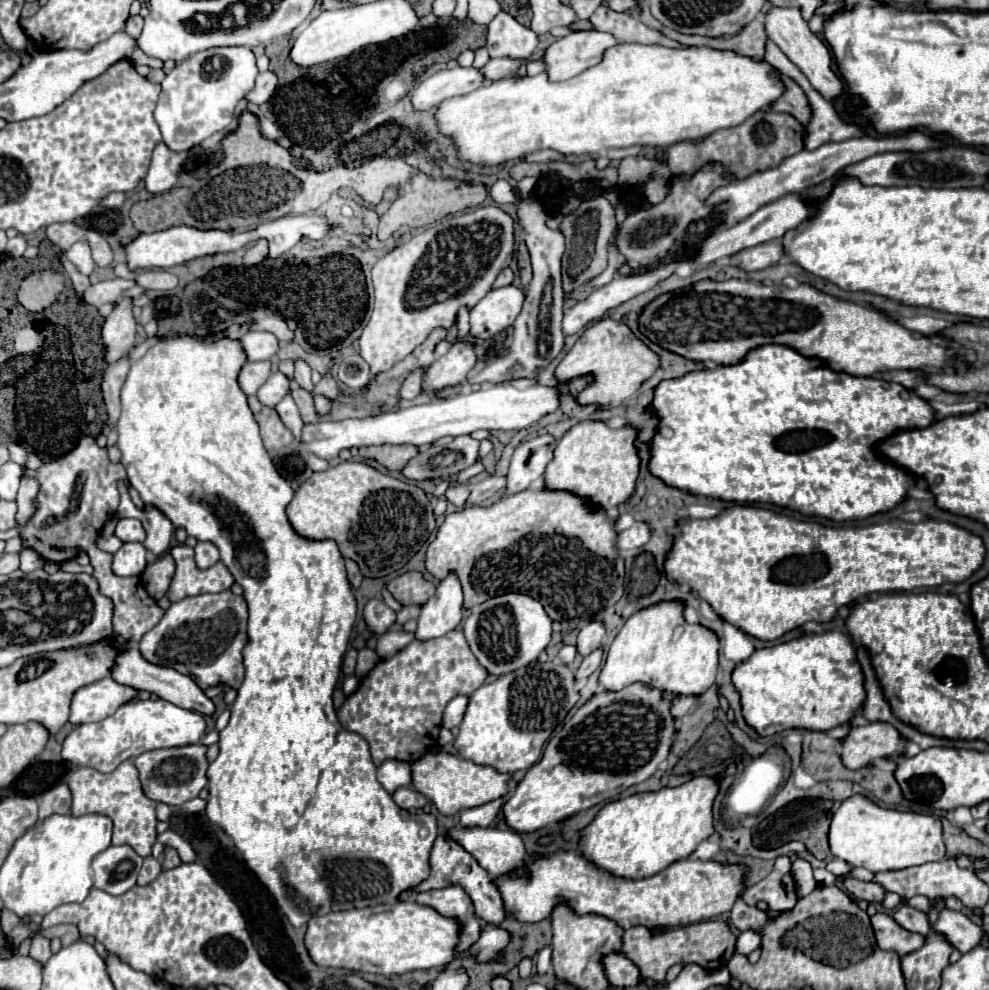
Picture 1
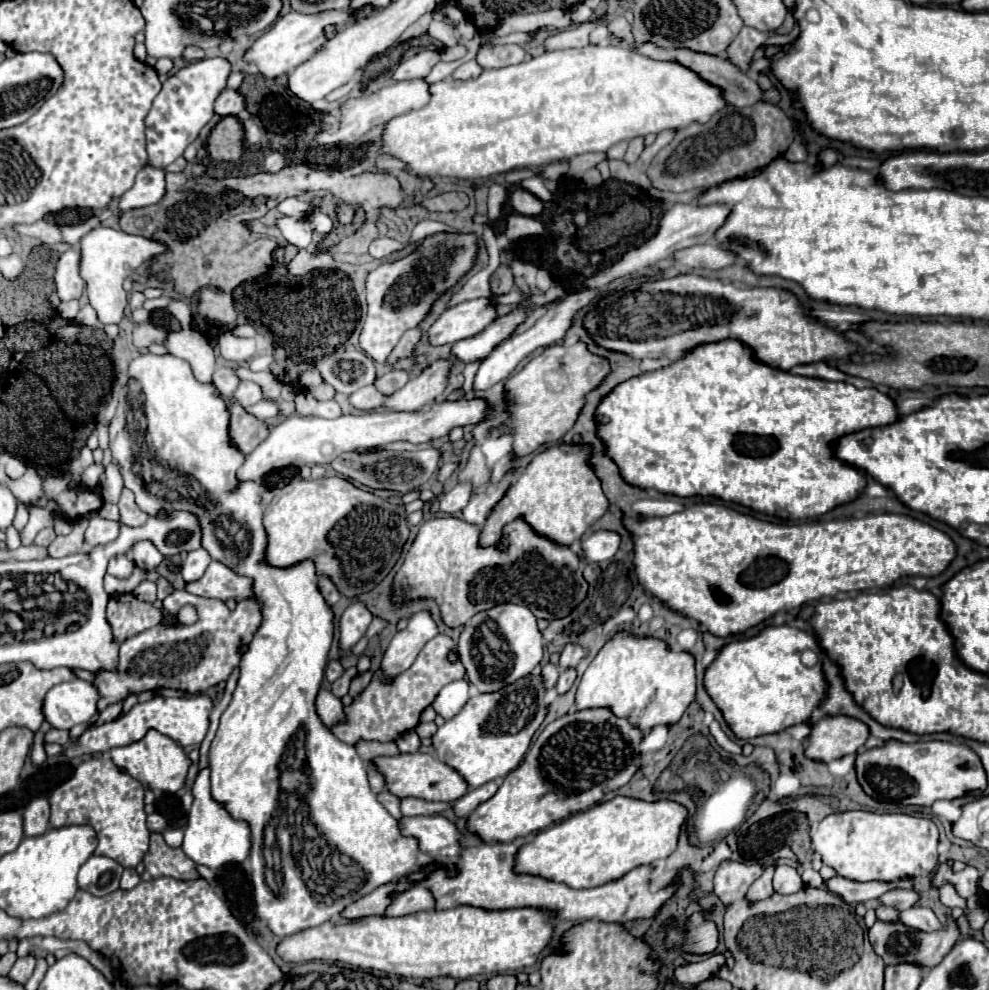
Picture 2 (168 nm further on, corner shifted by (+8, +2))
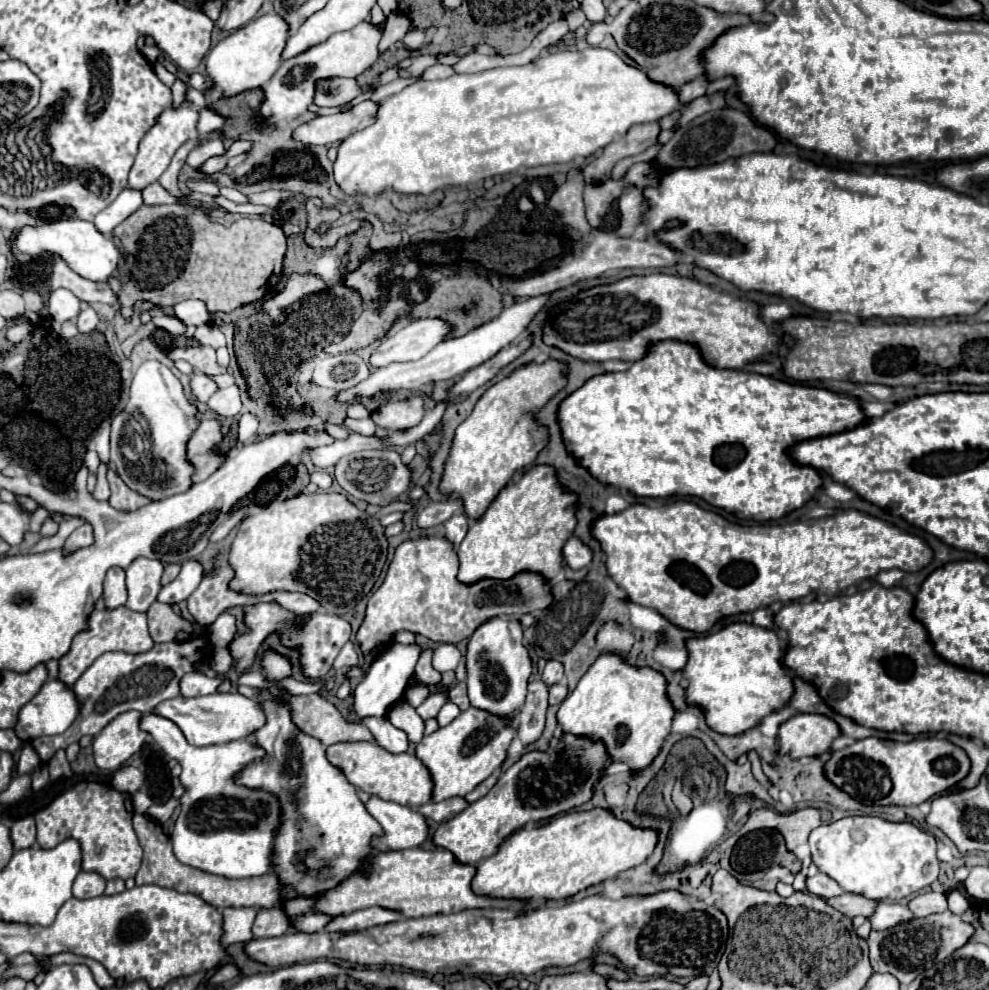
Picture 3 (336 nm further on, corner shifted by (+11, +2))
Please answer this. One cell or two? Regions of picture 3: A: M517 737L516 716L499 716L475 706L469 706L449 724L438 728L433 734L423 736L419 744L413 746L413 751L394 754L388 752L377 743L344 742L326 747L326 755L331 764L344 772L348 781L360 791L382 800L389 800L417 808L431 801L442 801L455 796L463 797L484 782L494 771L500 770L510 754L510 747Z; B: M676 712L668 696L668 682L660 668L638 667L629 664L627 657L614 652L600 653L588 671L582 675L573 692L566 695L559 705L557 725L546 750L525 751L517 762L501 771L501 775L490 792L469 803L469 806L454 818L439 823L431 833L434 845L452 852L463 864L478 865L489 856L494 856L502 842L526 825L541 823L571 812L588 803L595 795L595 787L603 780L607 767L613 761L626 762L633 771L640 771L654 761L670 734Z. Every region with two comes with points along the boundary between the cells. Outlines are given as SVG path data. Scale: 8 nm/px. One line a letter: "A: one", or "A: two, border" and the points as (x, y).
A: two, border (413, 750), (414, 754), (429, 771), (433, 781), (432, 800)
B: two, border (560, 724), (565, 731), (600, 739), (613, 760)

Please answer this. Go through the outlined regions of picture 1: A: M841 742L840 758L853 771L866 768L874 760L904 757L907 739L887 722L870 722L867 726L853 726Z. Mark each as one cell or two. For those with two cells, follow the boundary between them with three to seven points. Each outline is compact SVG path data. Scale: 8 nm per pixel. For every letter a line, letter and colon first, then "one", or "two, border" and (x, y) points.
A: one

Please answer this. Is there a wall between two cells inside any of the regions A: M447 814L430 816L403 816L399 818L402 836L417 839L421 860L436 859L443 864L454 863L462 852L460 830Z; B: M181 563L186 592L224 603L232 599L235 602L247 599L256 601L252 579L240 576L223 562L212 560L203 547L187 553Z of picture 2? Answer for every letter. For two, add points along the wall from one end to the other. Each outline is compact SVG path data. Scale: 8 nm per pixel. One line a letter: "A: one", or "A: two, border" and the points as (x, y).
A: one
B: two, border (212, 560), (198, 579), (185, 585)

